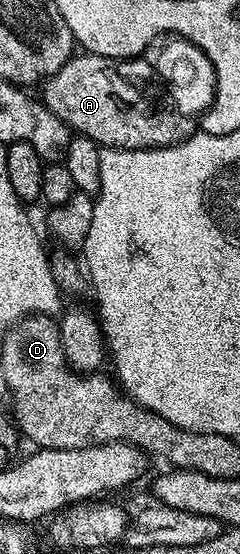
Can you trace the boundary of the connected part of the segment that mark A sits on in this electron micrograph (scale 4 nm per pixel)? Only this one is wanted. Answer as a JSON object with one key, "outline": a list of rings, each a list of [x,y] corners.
{"outline":[[[76,53],[54,76],[42,83],[41,101],[49,108],[49,112],[53,112],[53,116],[70,126],[76,135],[91,138],[99,147],[109,150],[152,150],[176,146],[196,133],[196,119],[169,104],[168,95],[162,89],[143,91],[137,83],[122,78],[111,66],[114,66],[112,59],[102,58],[99,54]]]}

